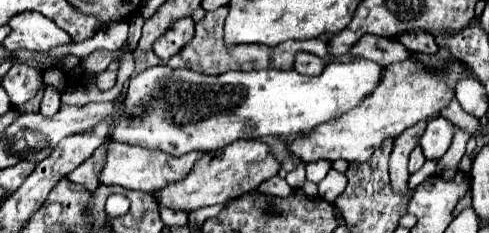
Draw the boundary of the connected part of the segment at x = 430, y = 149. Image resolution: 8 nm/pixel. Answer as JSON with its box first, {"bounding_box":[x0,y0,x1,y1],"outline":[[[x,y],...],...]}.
{"bounding_box":[420,116,456,160],"outline":[[[444,116],[434,118],[434,120],[426,126],[426,130],[424,130],[422,138],[420,138],[420,146],[422,146],[422,150],[424,150],[424,156],[426,156],[426,158],[440,160],[440,158],[448,152],[448,148],[450,148],[450,144],[452,144],[454,130],[456,130],[456,128],[450,124],[450,120],[444,120]]]}

